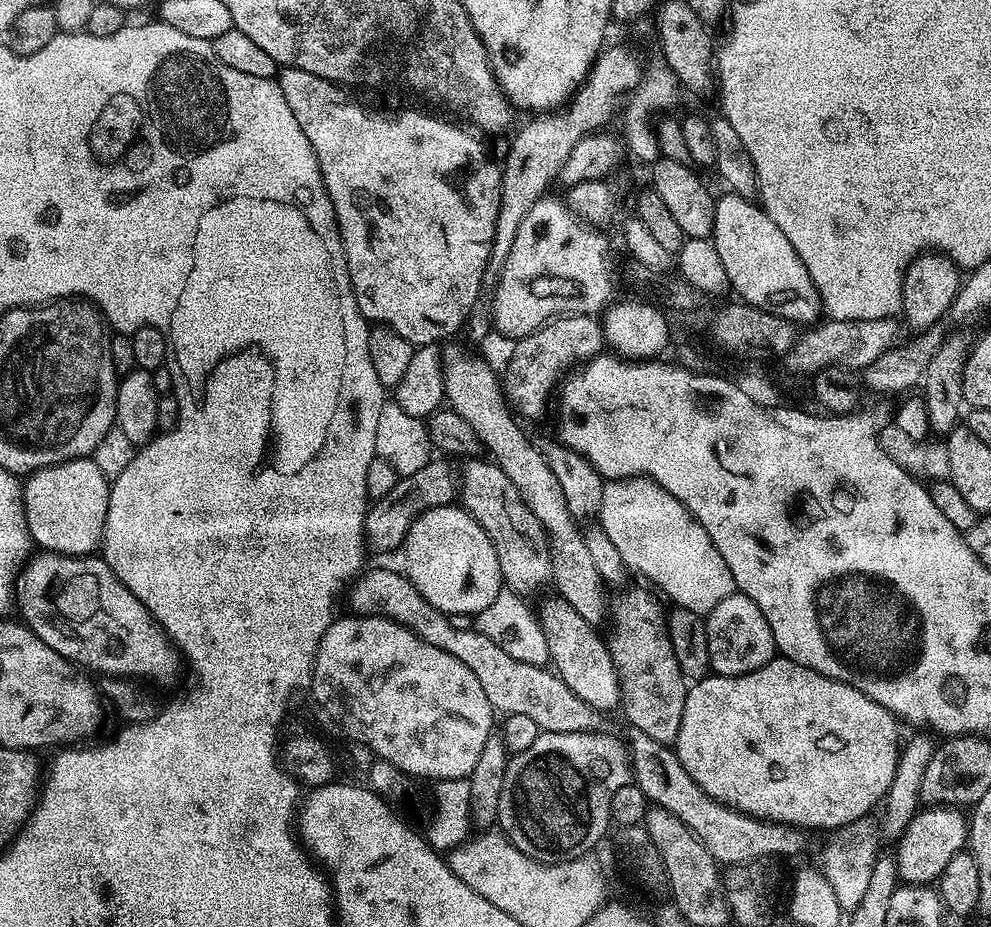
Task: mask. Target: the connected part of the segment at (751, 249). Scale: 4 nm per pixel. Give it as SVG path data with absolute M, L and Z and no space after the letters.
M721 195L716 202L714 230L710 238L718 250L719 257L722 258L722 267L726 269L728 288L736 291L740 295L737 297L743 303L766 310L770 314L778 314L778 318L786 318L797 326L812 326L821 319L820 295L810 274L807 273L802 258L794 250L794 246L790 246L790 238L786 238L786 234L778 230L774 218L770 218L759 203L746 196Z

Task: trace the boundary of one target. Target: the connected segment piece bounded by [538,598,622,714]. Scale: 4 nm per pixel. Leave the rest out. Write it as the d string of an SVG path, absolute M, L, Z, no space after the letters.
M556 598L543 612L539 613L540 629L546 634L548 659L556 675L582 698L582 702L589 704L596 712L607 714L611 708L619 709L622 704L620 695L620 679L612 661L612 649L599 636L597 629L574 606Z

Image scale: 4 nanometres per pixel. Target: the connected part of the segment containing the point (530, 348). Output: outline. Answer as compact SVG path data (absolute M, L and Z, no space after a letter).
M592 314L558 316L555 320L543 324L537 332L531 332L529 336L515 341L513 348L516 349L513 350L504 372L502 368L503 395L521 417L538 416L543 412L548 402L548 394L551 390L553 393L562 373L571 366L587 362L605 351L604 325Z

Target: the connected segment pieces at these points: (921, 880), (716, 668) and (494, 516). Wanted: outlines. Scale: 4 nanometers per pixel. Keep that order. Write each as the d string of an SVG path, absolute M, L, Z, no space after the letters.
M928 806L916 813L913 820L906 826L903 833L898 839L897 850L894 850L896 857L896 865L900 871L900 878L904 884L923 884L931 885L933 882L939 881L942 870L946 870L946 865L950 863L950 858L954 858L954 854L965 851L968 842L968 825L969 817L964 816L959 807L956 806Z
M734 591L710 610L704 621L706 642L710 646L710 669L717 676L741 676L766 666L776 655L774 634L770 634L770 622L766 622L762 610L750 598Z
M484 460L476 461L467 470L465 478L463 476L458 500L464 511L475 518L478 526L486 530L490 542L494 542L500 578L507 591L528 598L531 592L549 587L552 579L552 551L548 535L542 522L534 516L534 510L530 510L522 494L518 494L518 486L514 486L514 482L502 474L496 463Z

